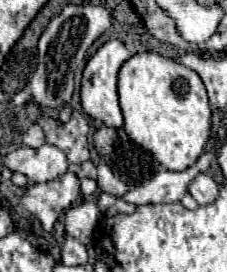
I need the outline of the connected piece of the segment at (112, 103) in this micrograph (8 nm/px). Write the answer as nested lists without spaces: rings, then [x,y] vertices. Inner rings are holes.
[[[108,40],[104,42],[104,46],[98,48],[98,52],[88,60],[84,68],[82,90],[80,90],[82,110],[92,118],[102,120],[106,126],[114,126],[114,128],[122,126],[122,108],[118,104],[118,70],[130,56],[132,52],[120,40]]]

